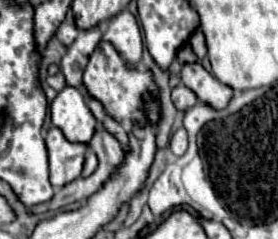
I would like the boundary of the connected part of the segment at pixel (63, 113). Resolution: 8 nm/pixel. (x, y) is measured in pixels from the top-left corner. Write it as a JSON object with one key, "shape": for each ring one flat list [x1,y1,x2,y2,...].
{"shape":[[65,87,49,105,51,121,71,143,89,145,95,135,95,117,75,87]]}

